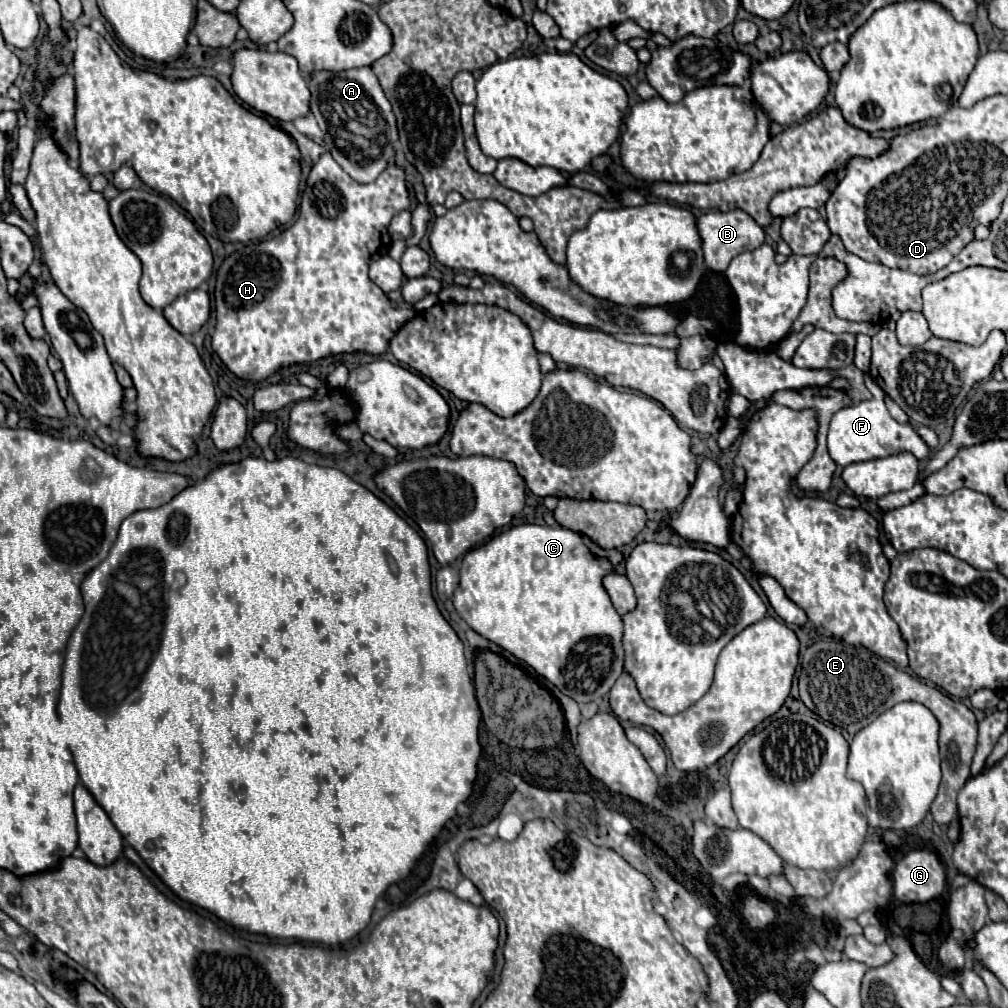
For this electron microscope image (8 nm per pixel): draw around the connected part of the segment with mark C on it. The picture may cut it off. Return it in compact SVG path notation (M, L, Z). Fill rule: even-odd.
M516 525L468 551L460 567L460 585L452 597L460 617L482 637L526 661L578 703L604 697L624 669L622 617L616 613L602 579L622 561L622 551L602 549L586 535L566 527Z

